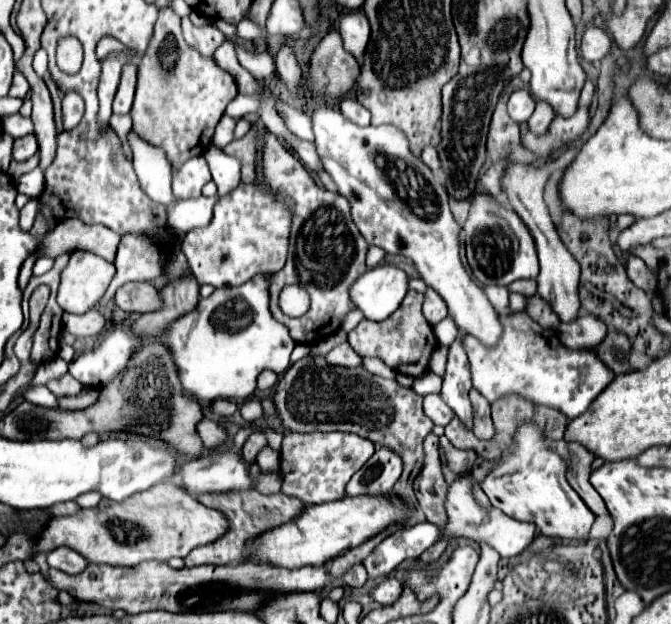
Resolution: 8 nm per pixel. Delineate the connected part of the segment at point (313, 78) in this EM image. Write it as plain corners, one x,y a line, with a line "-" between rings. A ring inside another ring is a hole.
332,28
322,40
320,44
316,46
312,58
310,58
310,64
308,64
310,72
308,72
308,82
310,82
310,88
308,88
308,94
316,92
316,88
320,88
320,92
324,92
324,98
326,100
340,100
356,82
356,76
360,72
360,64
358,60
344,50
344,44
342,44
342,38
338,34
336,28

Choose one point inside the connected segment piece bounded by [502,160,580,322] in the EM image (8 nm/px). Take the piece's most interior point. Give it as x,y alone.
558,279

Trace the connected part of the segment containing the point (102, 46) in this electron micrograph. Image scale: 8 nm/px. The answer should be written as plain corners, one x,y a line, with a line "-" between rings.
104,36
104,38
98,42
98,46
96,46
96,56
98,56
98,60
104,60
110,52
118,52
118,50
122,50
122,48
124,48
122,42
118,42
118,40
112,38
112,36

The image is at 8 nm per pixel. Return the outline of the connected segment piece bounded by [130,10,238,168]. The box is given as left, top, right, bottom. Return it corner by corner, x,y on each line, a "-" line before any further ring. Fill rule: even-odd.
162,10
152,40
138,64
136,98
130,112
134,132
148,144
162,148
172,168
180,168
210,146
214,128
236,94
236,80
214,58
206,58
188,46
182,36
180,18
172,10

